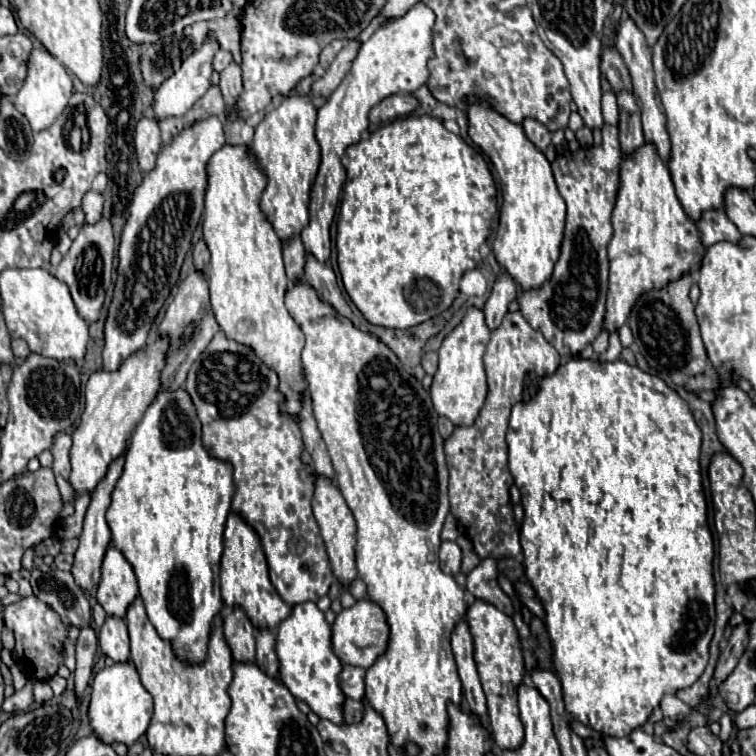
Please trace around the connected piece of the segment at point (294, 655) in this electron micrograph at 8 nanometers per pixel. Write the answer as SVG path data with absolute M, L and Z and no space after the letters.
M305 601L293 605L291 615L277 627L277 657L279 677L293 697L307 701L307 705L321 717L333 723L343 723L341 705L345 695L341 693L337 675L341 673L341 661L331 649L331 627L325 621L323 611L313 603Z

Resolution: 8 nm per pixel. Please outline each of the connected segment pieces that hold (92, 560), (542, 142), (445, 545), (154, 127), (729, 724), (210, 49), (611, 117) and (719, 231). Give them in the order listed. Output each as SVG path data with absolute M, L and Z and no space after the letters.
M119 457L117 461L113 461L113 465L109 467L105 479L101 481L101 485L97 485L95 493L91 495L91 503L89 503L87 513L85 513L83 533L79 535L79 549L75 551L75 561L73 561L73 567L71 567L71 573L73 573L75 581L77 581L77 585L83 591L95 589L97 583L99 583L99 579L101 579L101 561L103 561L105 549L111 543L111 531L109 531L109 525L105 521L105 511L107 511L107 507L111 503L111 491L113 491L117 479L121 477L121 471L123 471L123 457Z
M527 117L527 119L523 121L523 129L525 129L525 135L527 135L541 151L545 151L547 145L551 143L551 131L549 131L541 121Z
M443 541L439 549L439 561L441 569L447 575L457 575L461 569L461 549L455 541Z
M143 117L135 127L135 149L137 161L143 171L151 171L155 167L157 153L161 149L161 135L159 125L151 117Z
M728 713L723 714L719 724L721 727L719 738L722 740L722 742L726 742L730 738L734 727L734 722L731 715Z
M211 39L205 41L199 51L195 51L193 55L189 55L189 57L181 63L179 71L175 71L173 77L165 79L165 81L155 89L155 95L153 95L153 113L155 113L155 117L157 117L159 121L165 119L165 117L173 117L173 115L175 115L175 117L185 115L185 113L193 107L193 103L195 103L199 97L205 95L205 91L209 89L211 73L213 73L213 55L215 55L217 49L219 49L219 47L217 47L215 41L211 41Z
M611 91L603 93L601 107L603 107L603 121L609 123L609 125L617 125L617 121L619 121L619 115L617 115L617 103L615 103L615 95L613 95Z
M711 209L709 213L703 213L701 221L695 221L695 225L701 233L701 243L705 247L709 247L717 241L739 243L739 239L741 239L739 229L727 219L723 209Z

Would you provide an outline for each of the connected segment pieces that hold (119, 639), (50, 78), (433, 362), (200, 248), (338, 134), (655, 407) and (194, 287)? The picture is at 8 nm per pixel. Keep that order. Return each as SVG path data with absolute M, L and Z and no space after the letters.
M107 615L97 637L101 651L115 663L123 663L129 659L129 635L127 635L127 625L121 617Z
M33 49L31 59L29 59L27 79L25 79L21 91L15 95L13 105L17 105L17 111L27 117L31 129L35 133L39 133L41 129L47 129L49 125L53 125L53 121L57 121L57 117L63 113L71 93L73 93L73 83L71 83L69 73L65 71L65 67L49 51Z
M427 351L423 355L423 359L421 359L421 365L423 365L427 375L435 375L435 371L437 371L437 353L435 351Z
M199 239L193 245L193 261L195 261L195 269L199 269L199 271L203 271L205 265L209 263L209 251L207 251L207 245L203 239Z
M419 1L403 17L387 19L369 41L365 41L353 61L351 71L345 75L341 85L331 93L331 97L317 111L315 137L321 145L321 165L311 187L309 197L309 223L299 233L307 251L311 251L321 263L329 259L331 241L329 229L335 217L339 195L345 183L345 169L341 165L341 155L345 149L361 139L361 133L367 129L367 113L381 99L395 93L413 93L427 83L429 71L427 61L433 57L433 21L435 13Z
M571 357L569 361L561 363L555 373L539 379L539 389L531 399L517 401L513 405L507 447L509 471L521 491L525 509L521 525L525 569L547 611L547 631L555 649L553 661L563 685L565 709L571 711L581 723L587 723L587 727L593 727L603 735L625 737L649 719L663 695L691 687L701 677L709 659L709 643L715 627L715 585L713 537L707 527L707 503L703 497L699 473L701 429L697 427L687 401L681 399L679 393L673 391L661 377L645 373L637 365L629 365L625 359L599 361Z
M191 271L187 275L187 279L179 285L177 295L173 297L173 301L169 303L169 307L165 311L165 319L159 325L159 331L163 335L167 335L169 343L171 343L171 349L167 355L167 365L161 373L161 387L179 389L187 377L191 363L205 351L205 347L209 345L213 335L219 331L219 325L215 321L215 315L213 315L213 309L209 303L209 285L207 285L205 273Z

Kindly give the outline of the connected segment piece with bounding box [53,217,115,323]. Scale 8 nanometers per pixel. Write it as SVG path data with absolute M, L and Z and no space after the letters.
M101 217L93 225L89 225L89 223L81 225L79 235L73 239L71 249L63 255L61 263L53 269L55 277L69 285L71 297L77 305L77 311L81 313L81 317L87 323L99 319L99 313L101 313L101 307L103 307L103 301L105 301L105 291L109 289L109 285L113 285L113 281L111 281L113 257L115 257L113 229L109 225L109 219Z

